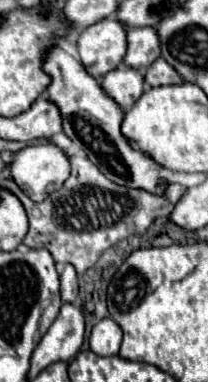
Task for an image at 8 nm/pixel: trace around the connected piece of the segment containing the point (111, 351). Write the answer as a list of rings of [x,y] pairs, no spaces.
[[[103,318],[99,324],[95,324],[89,338],[89,346],[99,356],[115,356],[119,354],[121,340],[123,340],[121,328],[111,318]]]

